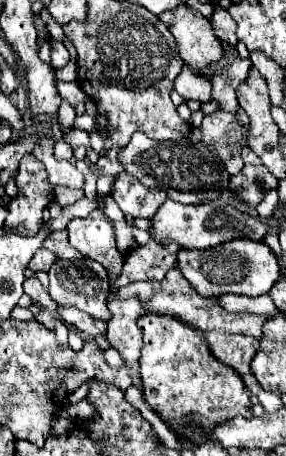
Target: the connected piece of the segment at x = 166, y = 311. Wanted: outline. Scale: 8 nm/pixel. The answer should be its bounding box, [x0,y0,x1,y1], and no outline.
[116,268,264,338]

